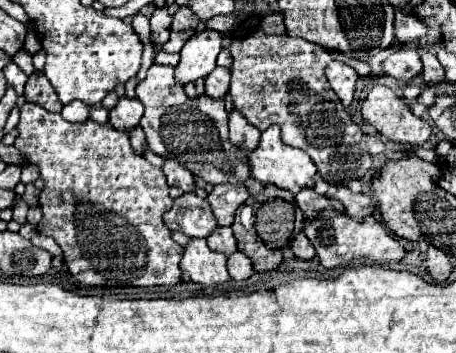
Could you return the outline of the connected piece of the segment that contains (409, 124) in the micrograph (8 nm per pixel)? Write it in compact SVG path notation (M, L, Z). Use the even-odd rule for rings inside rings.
M374 85L362 101L362 117L394 143L422 145L430 139L432 127L418 119L390 87Z

